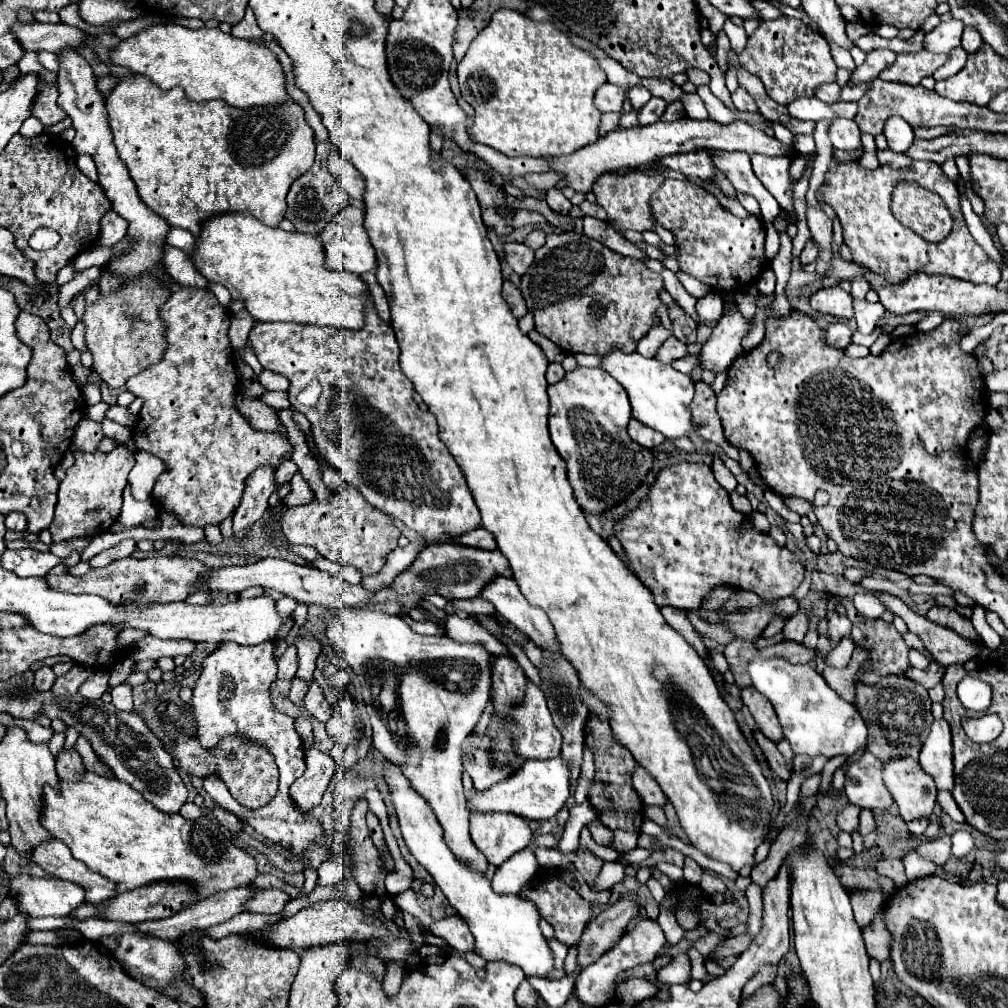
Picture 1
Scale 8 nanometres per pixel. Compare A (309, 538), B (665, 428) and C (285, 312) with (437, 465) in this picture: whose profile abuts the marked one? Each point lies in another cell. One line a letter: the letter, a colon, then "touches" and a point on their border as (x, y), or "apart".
A: touches (368, 501)
B: apart
C: touches (322, 326)

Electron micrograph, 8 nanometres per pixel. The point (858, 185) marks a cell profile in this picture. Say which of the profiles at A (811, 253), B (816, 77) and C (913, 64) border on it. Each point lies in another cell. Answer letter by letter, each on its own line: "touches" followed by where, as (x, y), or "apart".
A: apart
B: apart
C: apart

